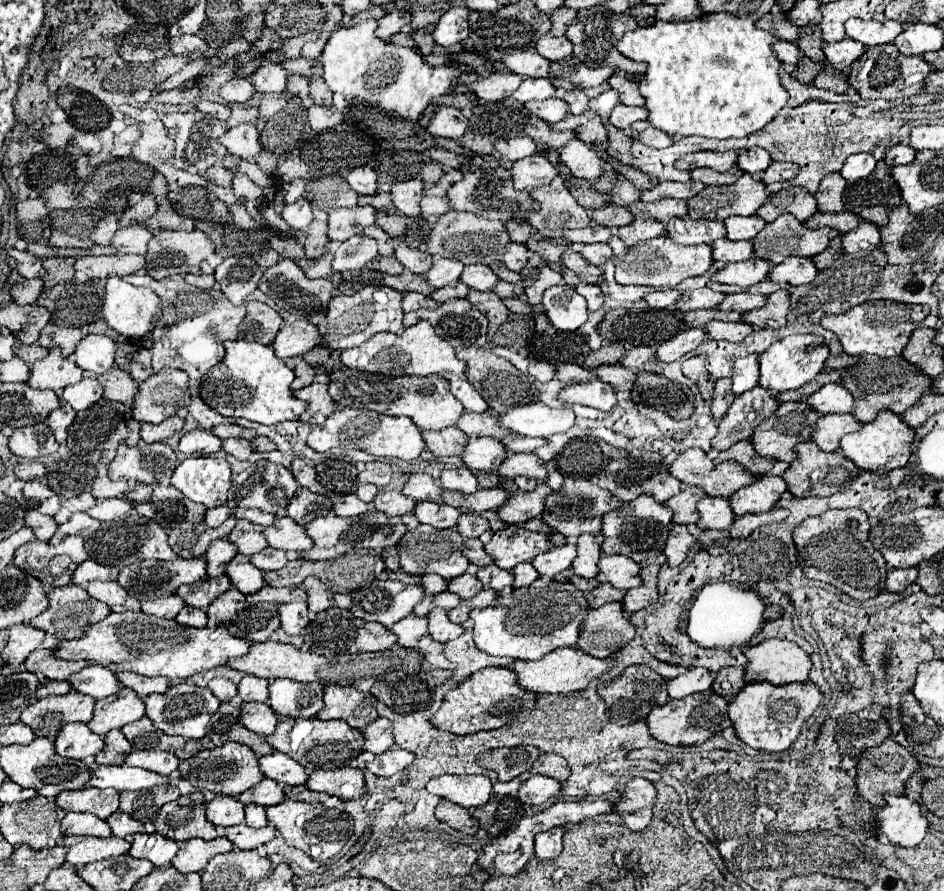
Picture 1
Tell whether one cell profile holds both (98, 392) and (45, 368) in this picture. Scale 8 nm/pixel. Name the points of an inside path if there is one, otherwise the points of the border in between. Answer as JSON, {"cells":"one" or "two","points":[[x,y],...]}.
{"cells":"two","points":[[60,395],[61,392],[63,392],[63,390],[68,385],[79,383],[87,374]]}

